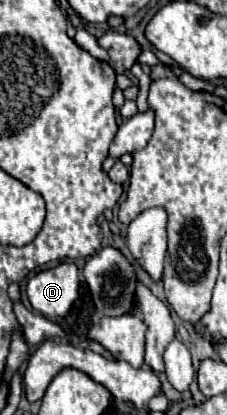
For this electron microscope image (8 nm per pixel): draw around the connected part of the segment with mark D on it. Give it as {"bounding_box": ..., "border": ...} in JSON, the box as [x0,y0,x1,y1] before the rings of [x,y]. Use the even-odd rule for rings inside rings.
{"bounding_box":[27,264,79,318],"border":[[[59,264],[57,268],[35,274],[27,284],[31,306],[47,318],[63,318],[79,296],[79,270],[75,264]]]}

